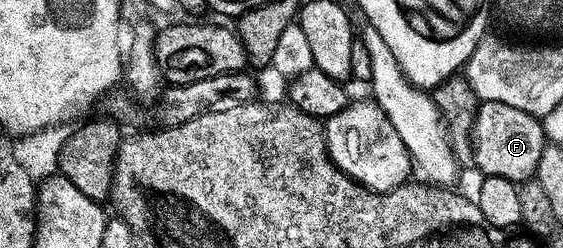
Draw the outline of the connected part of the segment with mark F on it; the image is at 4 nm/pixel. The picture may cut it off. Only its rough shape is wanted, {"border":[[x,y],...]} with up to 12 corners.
{"border":[[482,103],[472,144],[482,177],[520,186],[538,175],[538,117]]}

